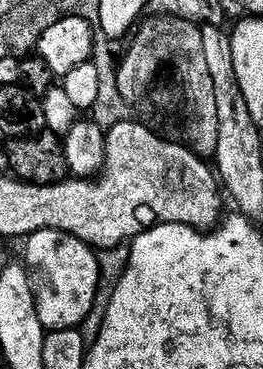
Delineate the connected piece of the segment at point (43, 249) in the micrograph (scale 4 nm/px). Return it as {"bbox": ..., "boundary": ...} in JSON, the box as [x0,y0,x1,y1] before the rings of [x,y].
{"bbox":[23,230,101,330],"boundary":[[[38,230],[26,235],[23,258],[35,292],[35,307],[41,324],[47,330],[69,330],[78,327],[86,314],[92,313],[97,299],[95,289],[99,283],[101,265],[95,259],[96,251],[60,230]]]}

